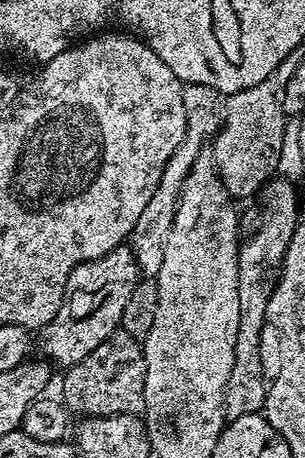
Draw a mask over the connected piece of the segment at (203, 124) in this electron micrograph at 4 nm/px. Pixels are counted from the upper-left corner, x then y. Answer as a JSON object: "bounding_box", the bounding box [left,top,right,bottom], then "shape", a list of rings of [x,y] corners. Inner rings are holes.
{"bounding_box":[129,83,224,277],"shape":[[[188,83],[183,89],[183,104],[185,105],[185,137],[181,145],[169,157],[165,165],[165,173],[161,173],[161,181],[157,185],[157,193],[149,197],[149,205],[137,217],[137,225],[133,225],[129,236],[129,246],[135,255],[140,272],[147,277],[158,276],[161,261],[165,261],[165,241],[169,237],[169,229],[173,225],[173,217],[177,213],[179,194],[193,169],[193,165],[204,154],[203,146],[210,144],[223,128],[224,96],[217,89],[209,89],[209,85]]]}

